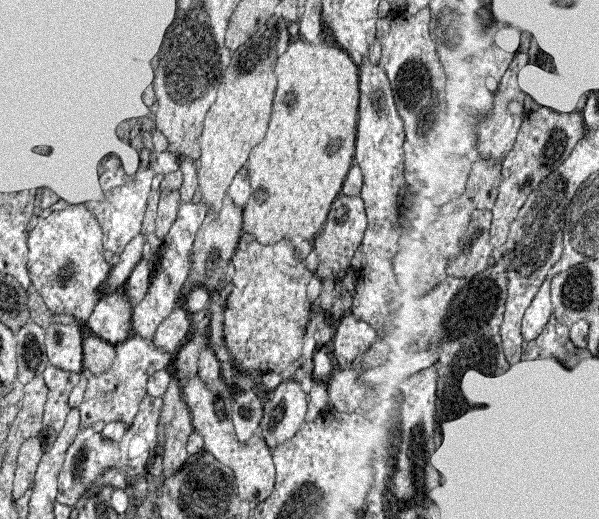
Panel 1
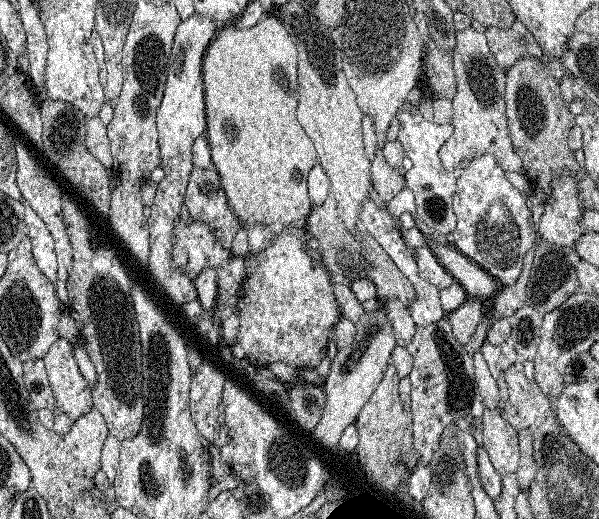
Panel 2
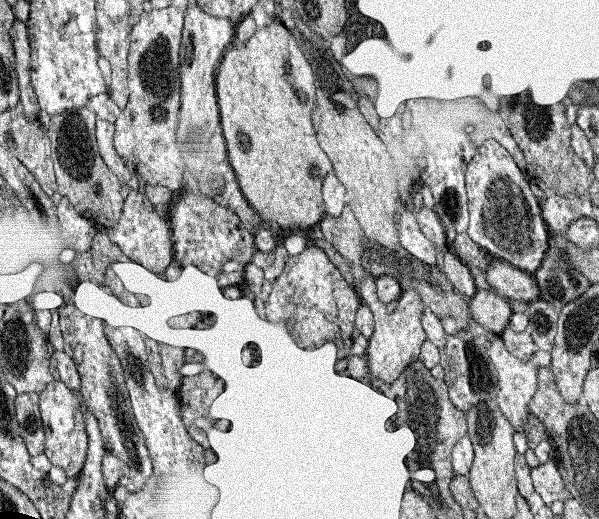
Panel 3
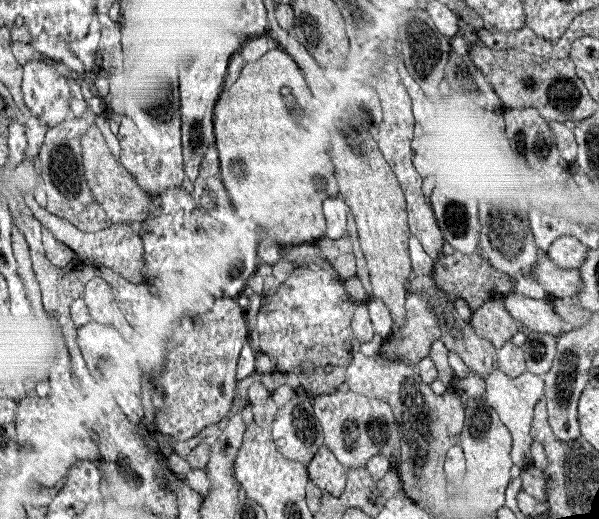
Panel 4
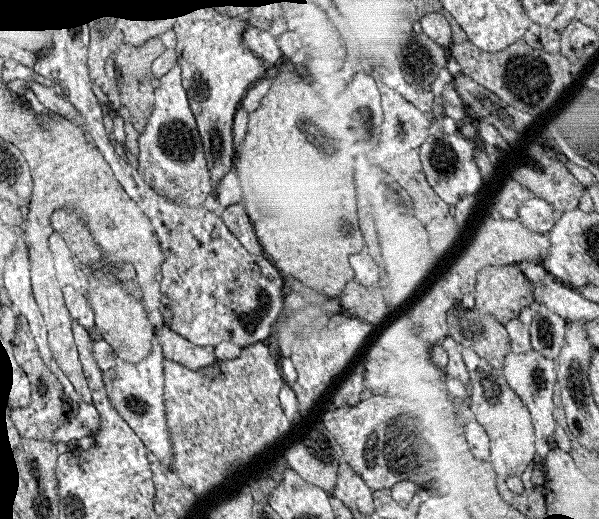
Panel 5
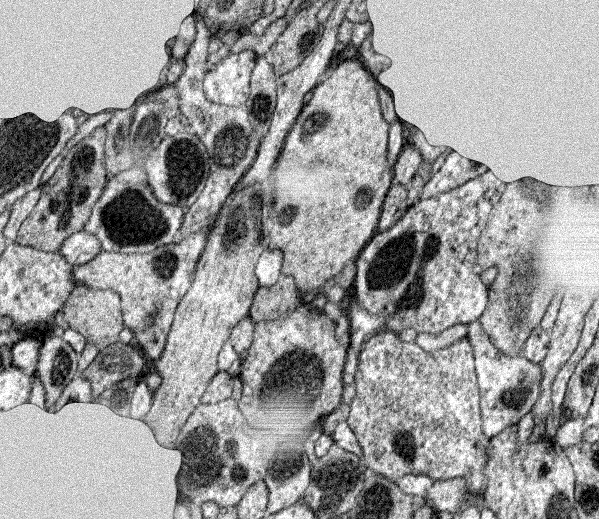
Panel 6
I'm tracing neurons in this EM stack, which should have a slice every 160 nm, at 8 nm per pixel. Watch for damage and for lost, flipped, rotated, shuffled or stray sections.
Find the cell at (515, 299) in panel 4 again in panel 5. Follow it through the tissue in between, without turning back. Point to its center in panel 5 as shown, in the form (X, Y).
(568, 303)

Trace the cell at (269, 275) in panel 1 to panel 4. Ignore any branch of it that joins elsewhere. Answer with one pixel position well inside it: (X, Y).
(309, 318)

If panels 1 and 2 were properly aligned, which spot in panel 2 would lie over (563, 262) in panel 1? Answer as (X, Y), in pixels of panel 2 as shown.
(19, 195)

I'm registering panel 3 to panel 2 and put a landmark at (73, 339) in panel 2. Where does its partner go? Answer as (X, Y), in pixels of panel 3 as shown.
(74, 383)

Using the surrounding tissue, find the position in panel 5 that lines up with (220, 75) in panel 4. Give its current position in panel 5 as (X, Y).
(234, 111)

